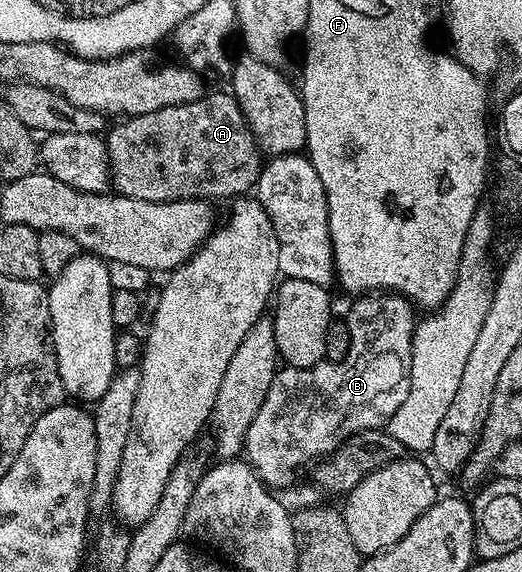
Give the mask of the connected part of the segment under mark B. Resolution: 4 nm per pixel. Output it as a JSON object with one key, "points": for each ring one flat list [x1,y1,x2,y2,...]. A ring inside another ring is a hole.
{"points":[[382,292,360,294,346,315,350,350,346,358,321,362,313,368,281,367,266,402,262,402,250,430,246,430,243,455,269,489,297,483,303,464,332,455,345,440,360,432,383,429,406,402,410,390,412,335,417,313,405,296]]}

